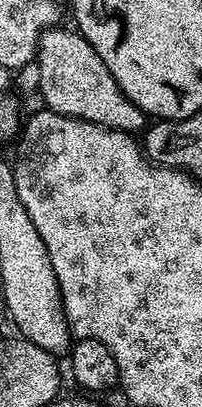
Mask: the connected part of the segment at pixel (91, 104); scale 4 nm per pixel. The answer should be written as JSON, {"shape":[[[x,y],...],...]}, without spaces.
{"shape":[[[52,28],[39,37],[37,67],[39,66],[39,94],[43,97],[42,105],[61,116],[85,120],[110,130],[142,131],[148,125],[148,115],[144,114],[141,108],[137,108],[137,104],[133,104],[133,100],[129,100],[125,92],[121,92],[117,80],[113,80],[109,68],[105,68],[105,60],[101,60],[97,52],[93,52],[86,38],[74,29],[71,29],[72,31],[63,29]]]}

